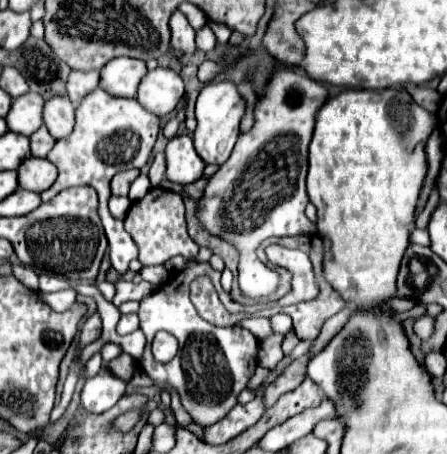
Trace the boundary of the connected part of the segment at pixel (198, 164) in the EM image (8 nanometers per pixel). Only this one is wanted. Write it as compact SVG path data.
M179 134L167 142L165 148L167 158L167 172L165 178L175 184L191 184L201 178L205 162L193 148L191 136Z

